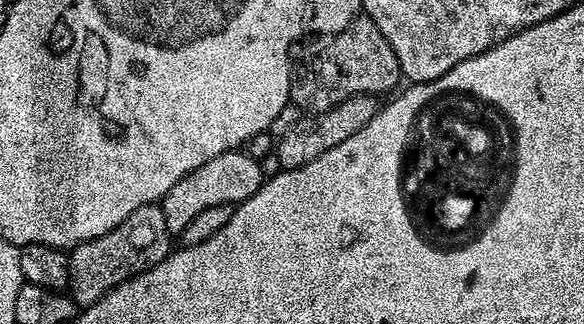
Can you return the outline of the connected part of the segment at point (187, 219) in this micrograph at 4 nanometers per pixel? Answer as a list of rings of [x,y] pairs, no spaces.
[[[243,149],[222,153],[222,157],[214,157],[214,161],[206,161],[202,169],[182,177],[182,181],[178,181],[178,185],[174,185],[170,193],[166,193],[162,201],[166,229],[170,229],[172,236],[178,237],[186,233],[188,226],[194,222],[194,217],[206,213],[206,209],[219,207],[235,209],[259,193],[264,188],[265,182],[260,163],[246,157]]]

